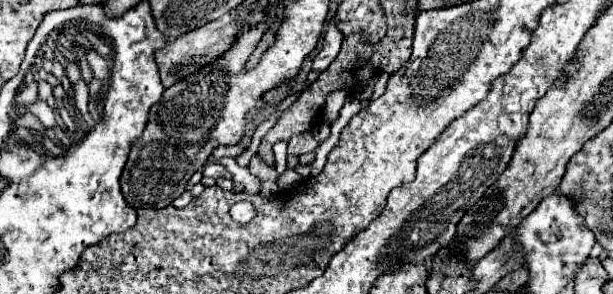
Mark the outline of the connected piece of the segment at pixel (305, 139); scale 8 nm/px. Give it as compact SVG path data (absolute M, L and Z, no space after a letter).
M309 131L305 133L299 133L299 135L293 135L289 145L287 145L287 167L295 167L299 163L299 155L301 153L309 153L309 151L315 151L317 149L317 141L313 139L313 135Z

